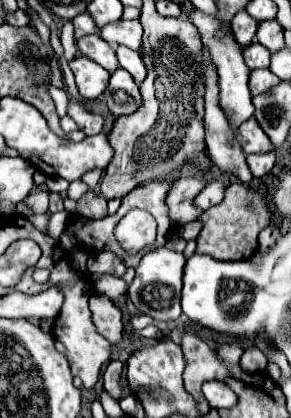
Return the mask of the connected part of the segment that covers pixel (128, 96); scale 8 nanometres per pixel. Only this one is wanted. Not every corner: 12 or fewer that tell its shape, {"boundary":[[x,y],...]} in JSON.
{"boundary":[[123,68],[111,74],[103,96],[115,116],[141,104],[139,86]]}

